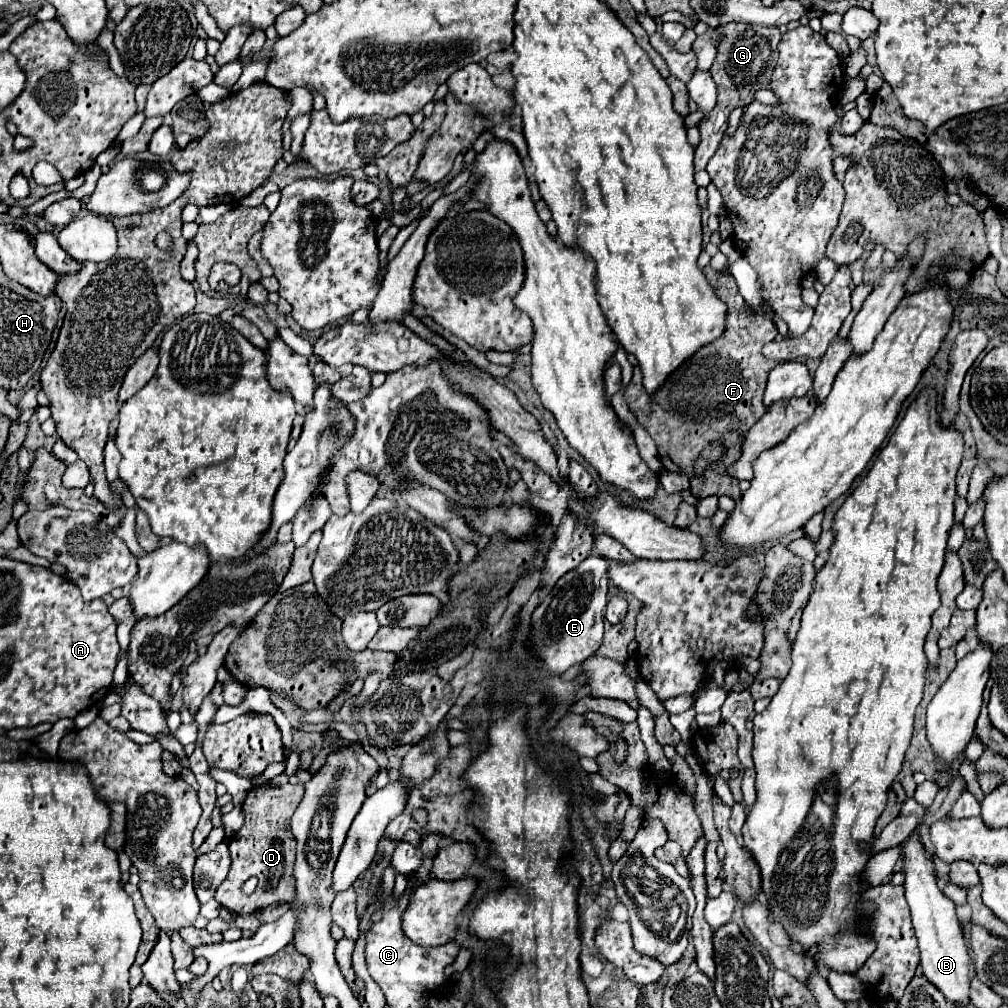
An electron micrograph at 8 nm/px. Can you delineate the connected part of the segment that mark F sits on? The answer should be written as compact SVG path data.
M708 265L704 273L708 281L716 287L720 299L730 305L726 333L714 343L702 347L692 359L678 367L654 397L650 397L642 387L642 373L638 367L634 367L628 407L636 415L638 423L654 439L660 463L668 471L686 471L686 475L690 475L698 451L702 451L702 447L706 447L710 439L726 439L728 451L722 457L722 463L718 463L714 471L706 471L702 479L690 475L690 491L698 499L706 499L710 495L728 495L734 501L740 501L742 493L738 487L738 479L730 477L726 471L740 457L740 445L746 433L766 411L762 395L768 373L778 363L766 359L762 355L762 347L772 341L778 331L776 325L762 315L762 311L754 311L742 299L742 295L738 293L738 285L728 271L714 271Z

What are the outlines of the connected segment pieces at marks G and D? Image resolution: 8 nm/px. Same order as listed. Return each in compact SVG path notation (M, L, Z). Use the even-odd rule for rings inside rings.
M728 23L726 27L718 27L718 31L720 31L718 55L710 69L712 79L718 87L718 103L714 111L698 123L700 145L696 147L696 159L694 159L696 171L706 169L708 159L714 157L718 143L726 133L726 121L730 111L734 107L748 105L754 99L754 93L758 89L770 85L770 75L778 59L778 41L782 35L778 27L760 27L760 25L744 25L744 23Z
M260 785L254 787L242 809L244 809L244 825L242 829L230 839L230 855L232 855L232 865L230 865L230 875L226 877L226 883L221 883L216 891L216 901L234 911L236 915L242 913L254 913L258 909L264 909L272 903L290 903L294 899L294 837L290 833L290 817L298 803L302 801L304 795L304 785ZM250 877L258 877L258 887L252 895L242 893L242 885Z

